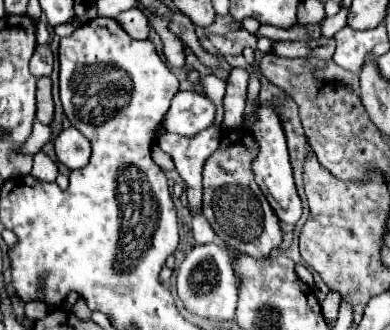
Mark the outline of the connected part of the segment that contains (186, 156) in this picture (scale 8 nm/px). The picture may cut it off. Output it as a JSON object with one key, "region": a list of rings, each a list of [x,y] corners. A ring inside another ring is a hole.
{"region":[[[208,127],[194,137],[164,133],[158,139],[158,147],[166,151],[176,163],[176,171],[186,187],[188,209],[192,215],[202,209],[202,165],[206,157],[210,157],[218,147],[218,139],[218,127]]]}

